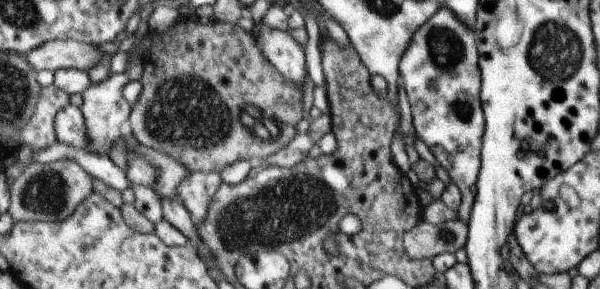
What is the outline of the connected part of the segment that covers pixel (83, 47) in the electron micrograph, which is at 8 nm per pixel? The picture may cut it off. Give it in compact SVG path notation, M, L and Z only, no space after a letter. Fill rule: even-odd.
M59 39L49 41L26 55L34 71L44 69L55 72L60 68L74 68L88 71L98 65L102 52L92 43Z

